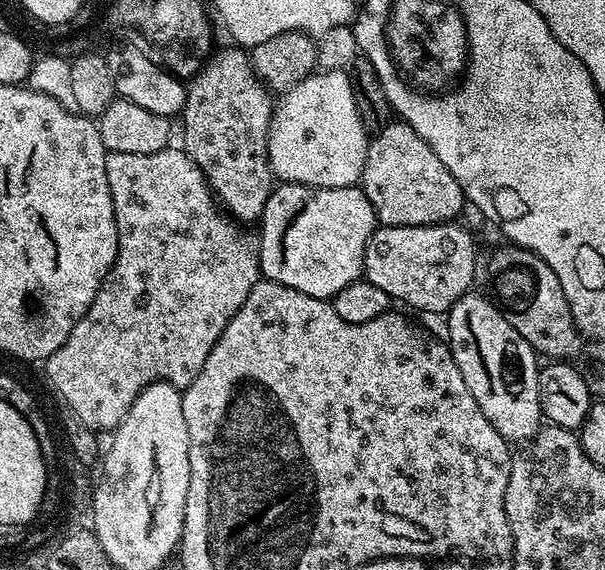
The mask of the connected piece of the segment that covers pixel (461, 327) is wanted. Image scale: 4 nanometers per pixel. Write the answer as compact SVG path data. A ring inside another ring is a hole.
M471 290L461 296L445 313L445 339L468 390L472 390L472 398L476 398L476 406L484 410L484 418L496 426L507 442L528 442L544 420L538 393L539 357L534 347L516 334L497 303L486 301L476 292Z

